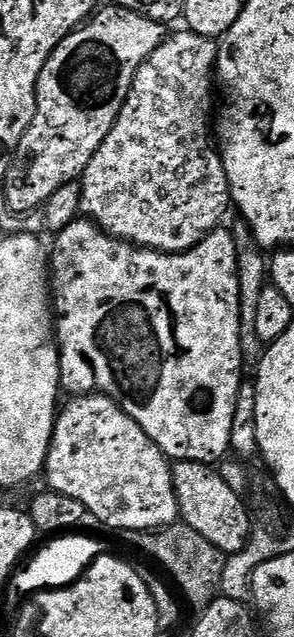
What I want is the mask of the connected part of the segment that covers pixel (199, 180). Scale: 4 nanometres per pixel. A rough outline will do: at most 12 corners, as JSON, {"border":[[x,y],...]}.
{"border":[[166,35],[79,178],[119,240],[186,252],[231,208],[218,41]]}

